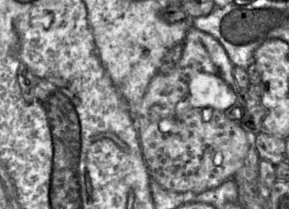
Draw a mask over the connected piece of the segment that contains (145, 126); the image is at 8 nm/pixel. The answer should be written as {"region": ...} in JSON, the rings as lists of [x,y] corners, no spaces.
{"region":[[[192,26],[176,67],[168,74],[157,73],[150,81],[138,108],[139,140],[150,177],[163,188],[179,193],[202,193],[232,179],[245,164],[253,136],[231,118],[235,102],[239,107],[237,94],[240,87],[234,77],[234,66],[216,38]]]}

